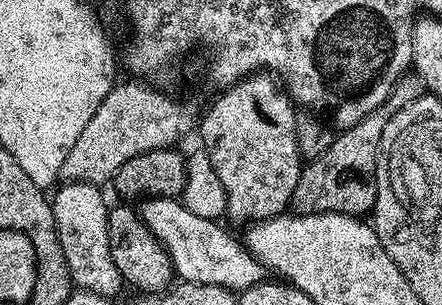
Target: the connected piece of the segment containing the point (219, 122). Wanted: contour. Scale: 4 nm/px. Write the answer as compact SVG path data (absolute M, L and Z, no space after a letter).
M254 73L224 88L218 95L221 96L200 116L199 135L201 131L205 138L203 150L207 157L211 157L211 166L223 184L223 193L227 193L225 215L237 223L252 225L276 215L286 214L287 208L293 202L295 185L299 181L303 166L296 139L297 111L288 91L272 74Z

